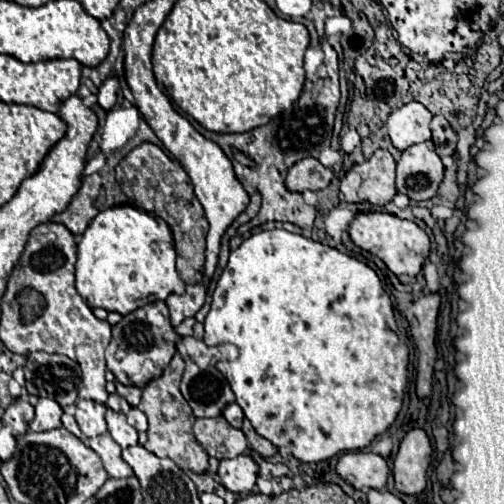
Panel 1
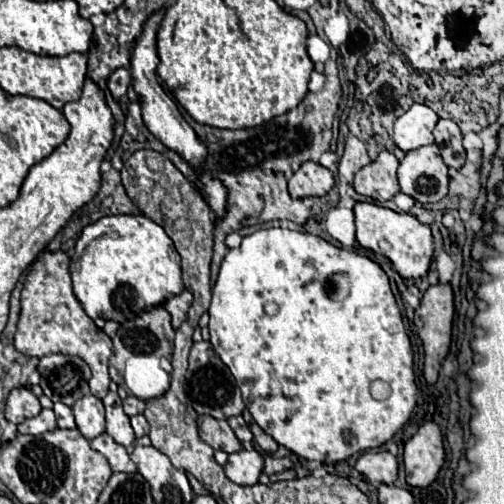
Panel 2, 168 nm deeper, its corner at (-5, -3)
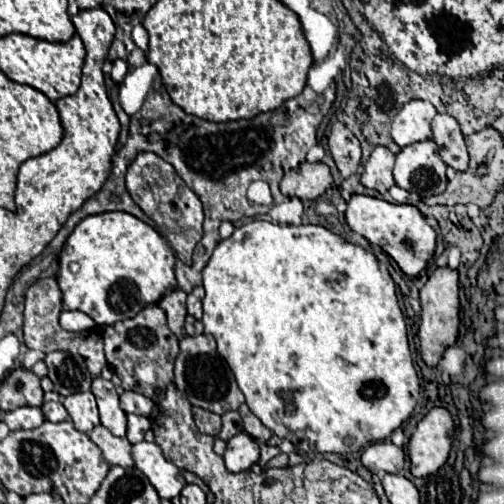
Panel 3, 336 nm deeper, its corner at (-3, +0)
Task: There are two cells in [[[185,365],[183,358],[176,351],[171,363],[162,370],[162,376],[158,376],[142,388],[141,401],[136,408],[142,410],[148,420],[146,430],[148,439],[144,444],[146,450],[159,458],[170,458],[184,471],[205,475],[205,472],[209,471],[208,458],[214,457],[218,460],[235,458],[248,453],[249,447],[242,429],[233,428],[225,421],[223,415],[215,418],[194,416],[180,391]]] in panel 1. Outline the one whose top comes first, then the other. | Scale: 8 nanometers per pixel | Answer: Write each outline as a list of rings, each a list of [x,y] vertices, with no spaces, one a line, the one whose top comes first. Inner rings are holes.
[[[176,351],[171,363],[162,370],[162,376],[158,376],[142,388],[141,401],[136,408],[142,410],[148,420],[148,429],[146,430],[148,439],[144,444],[146,450],[153,452],[159,458],[170,458],[184,471],[189,470],[197,475],[205,475],[205,472],[209,471],[208,458],[210,456],[195,439],[193,426],[196,416],[180,391],[185,365],[183,358]]]
[[[223,415],[196,418],[193,433],[207,455],[218,460],[235,458],[249,452],[242,429],[233,428]]]

